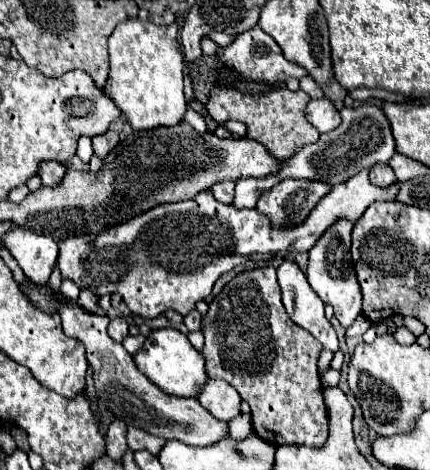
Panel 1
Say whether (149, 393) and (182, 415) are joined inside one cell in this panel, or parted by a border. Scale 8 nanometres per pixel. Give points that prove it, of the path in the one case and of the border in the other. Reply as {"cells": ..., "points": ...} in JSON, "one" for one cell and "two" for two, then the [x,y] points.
{"cells":"one","points":[[165,408]]}

